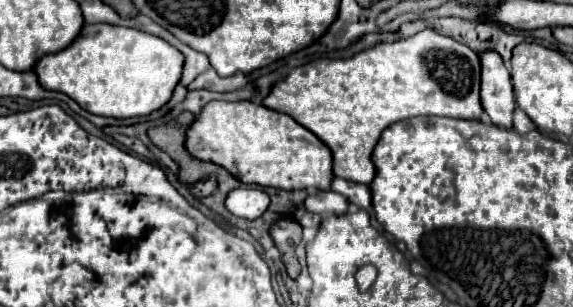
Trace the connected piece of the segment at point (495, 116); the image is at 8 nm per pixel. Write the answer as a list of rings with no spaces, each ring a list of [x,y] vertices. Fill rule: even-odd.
[[[488,51],[480,55],[482,59],[482,107],[490,115],[492,123],[502,129],[512,129],[514,113],[514,93],[510,73],[498,53]]]

